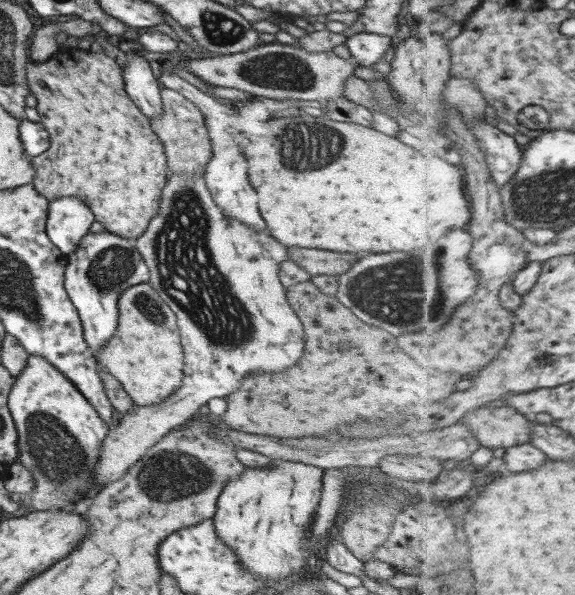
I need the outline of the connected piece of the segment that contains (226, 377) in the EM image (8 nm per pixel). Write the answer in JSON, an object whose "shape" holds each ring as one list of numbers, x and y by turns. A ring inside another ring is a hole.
{"shape":[[167,176,156,216,148,222,146,230,134,239,135,247,149,270,147,283,176,314,183,352,182,378,177,390,162,404,153,407,134,405,134,408,123,414,116,426,110,425,110,430,102,439,100,458,93,471,93,482,97,488,103,489,124,476,155,442,166,437,168,432,188,424,200,414,200,408,204,408,211,398,223,399,236,391,246,375,252,375,256,370,280,372,301,358,305,336,302,334,301,322,286,300,285,288,278,274,279,264,287,260,286,250,264,232,246,228,246,224,238,224,236,220,228,222,220,208,214,206,206,189,203,176]]}

